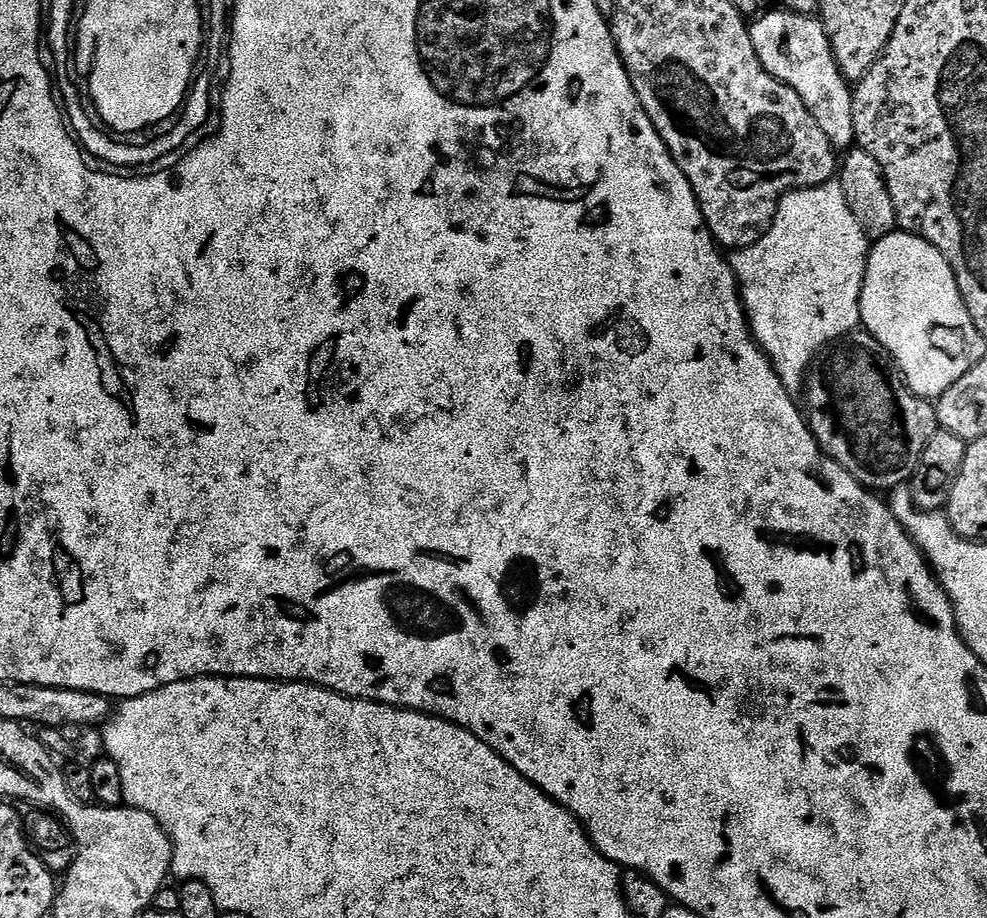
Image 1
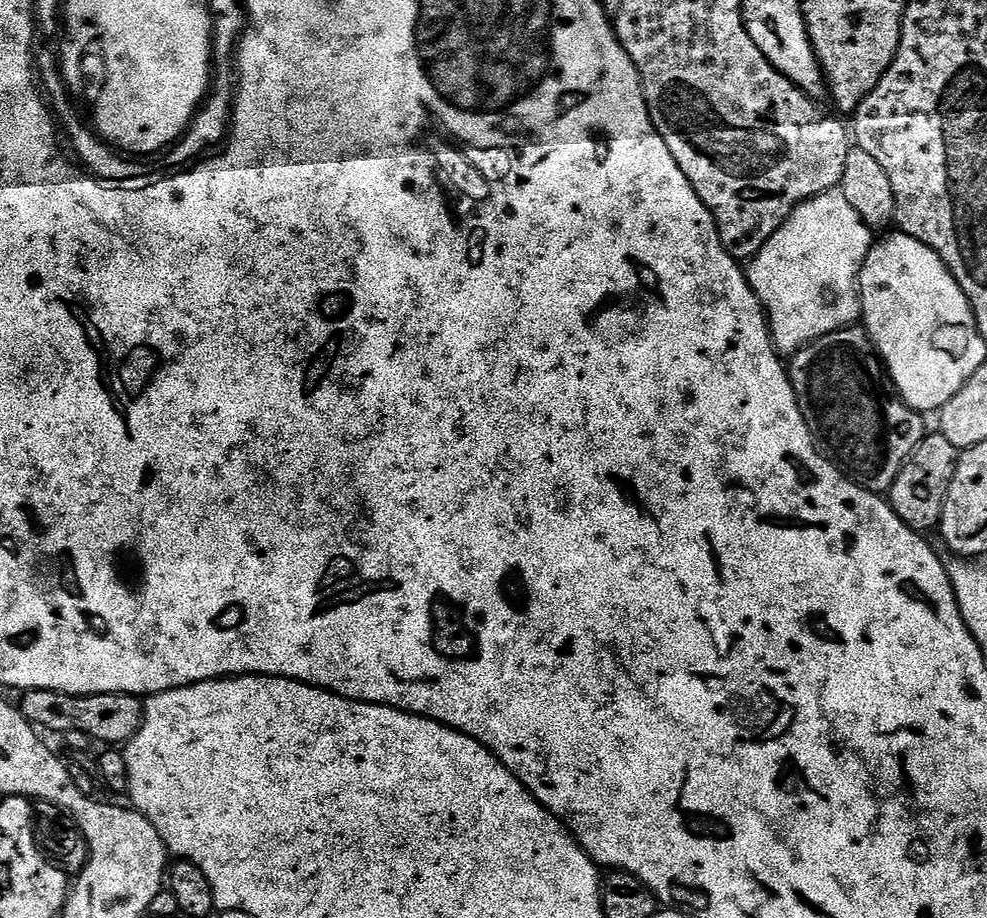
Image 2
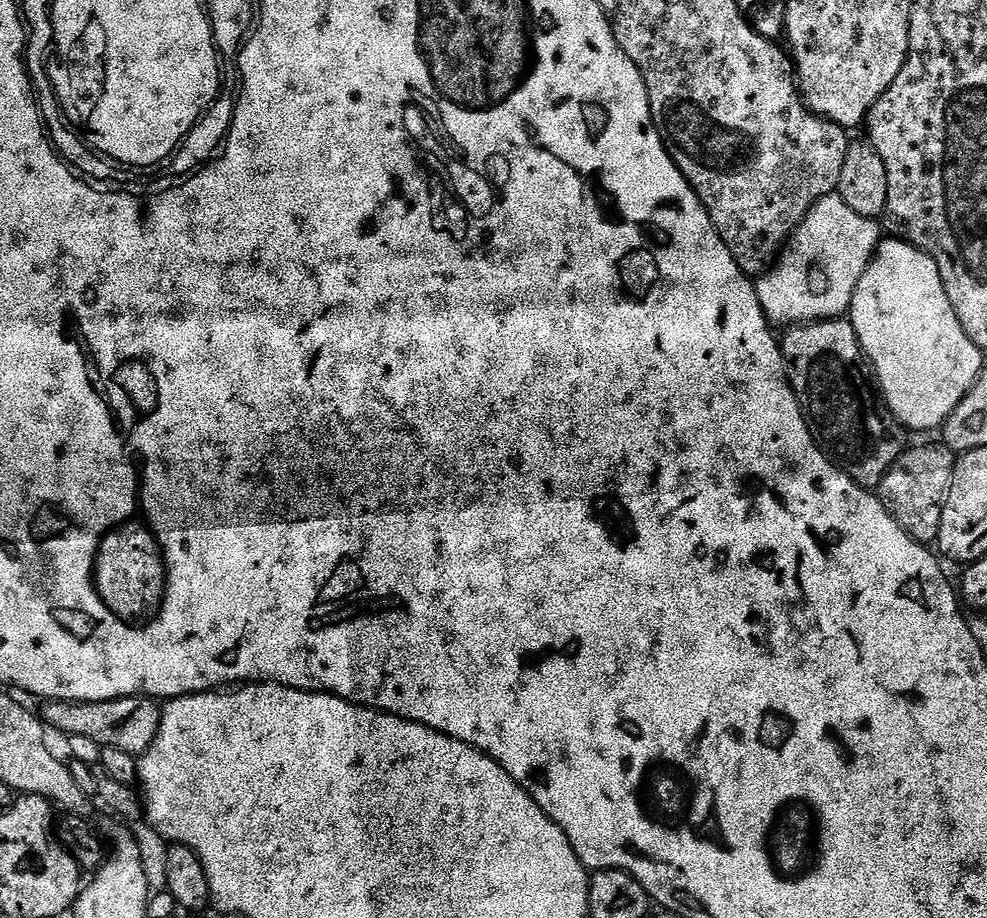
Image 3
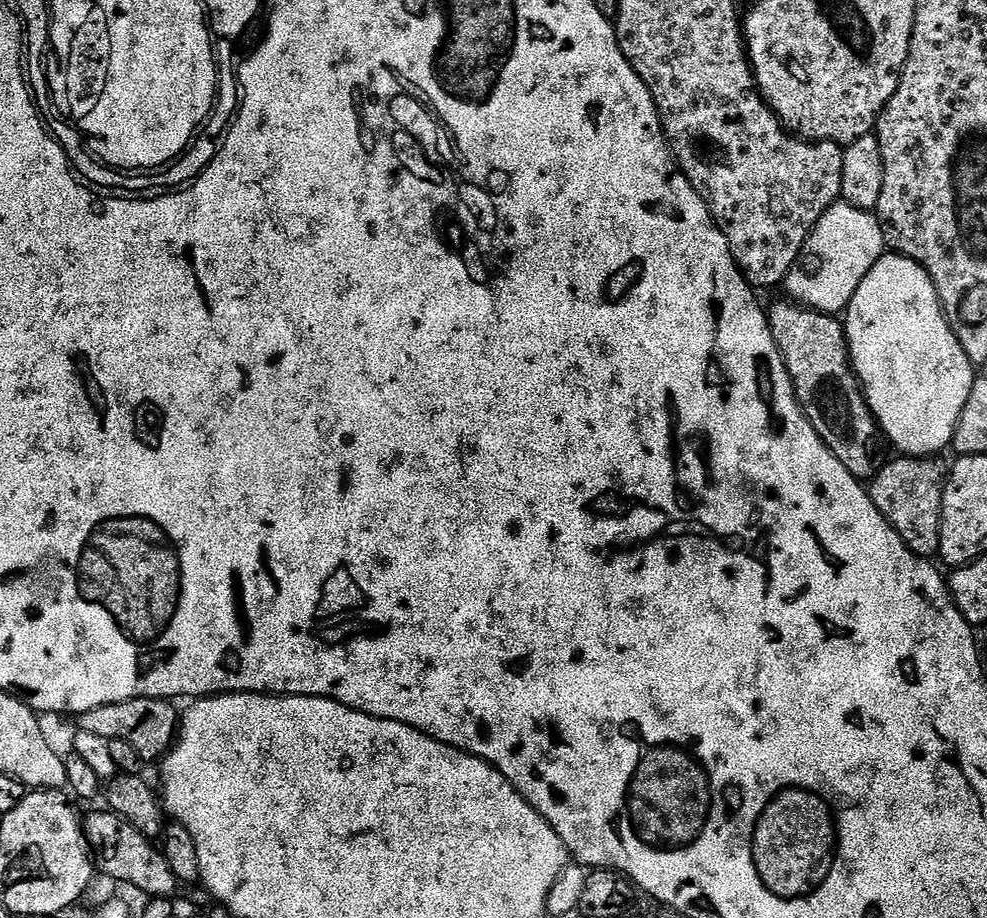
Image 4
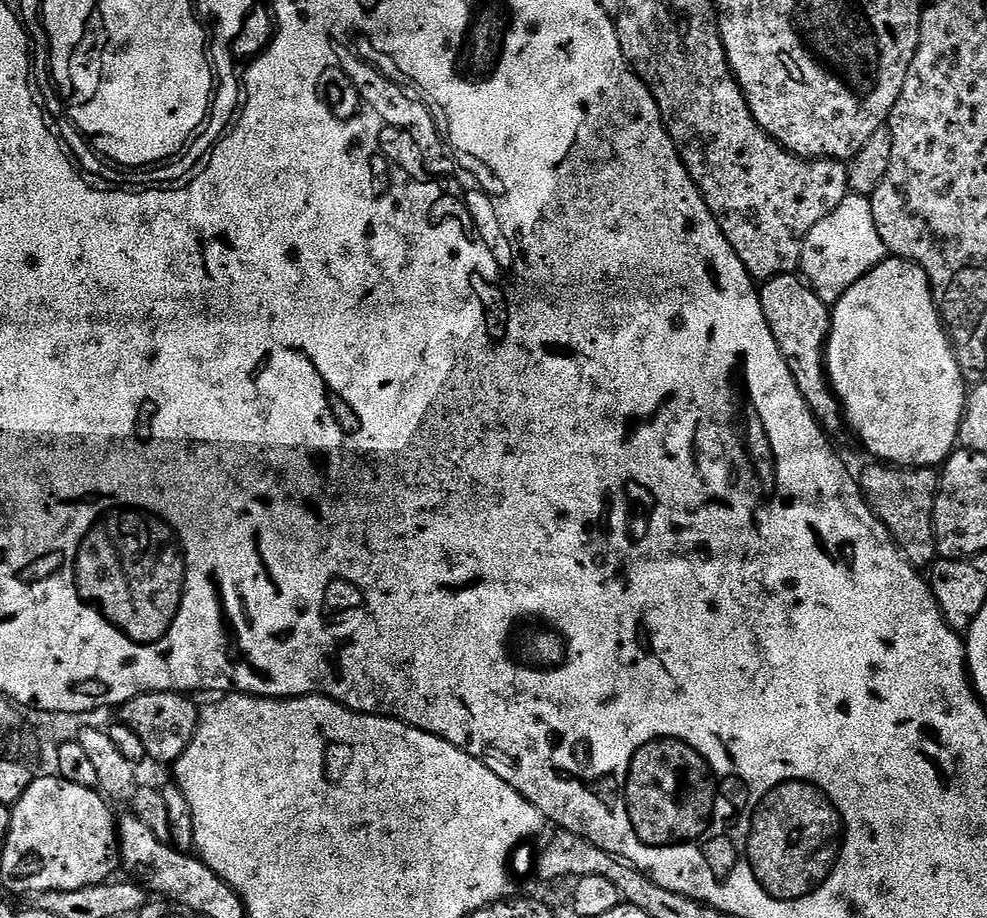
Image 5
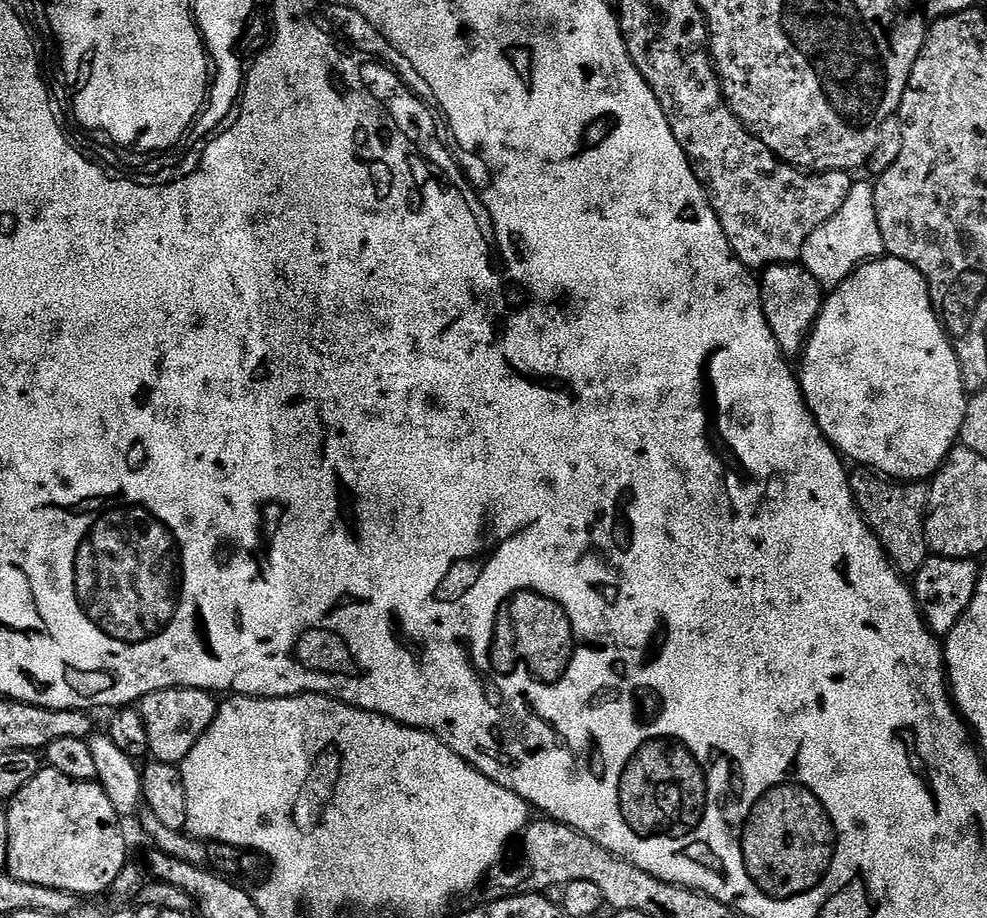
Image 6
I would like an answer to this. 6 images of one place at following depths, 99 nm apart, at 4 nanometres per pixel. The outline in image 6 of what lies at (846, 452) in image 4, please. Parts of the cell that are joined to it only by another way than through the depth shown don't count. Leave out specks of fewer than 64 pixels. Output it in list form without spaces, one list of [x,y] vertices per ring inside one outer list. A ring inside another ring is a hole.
[[[803,263],[772,264],[763,269],[758,276],[760,301],[766,314],[766,322],[774,334],[774,342],[789,358],[796,358],[803,353],[808,336],[820,313],[822,289],[817,280],[804,268]]]

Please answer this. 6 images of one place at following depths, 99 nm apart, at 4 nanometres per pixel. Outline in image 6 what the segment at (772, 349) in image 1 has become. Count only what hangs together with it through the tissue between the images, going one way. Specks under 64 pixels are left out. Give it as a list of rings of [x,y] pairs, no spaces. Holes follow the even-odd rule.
[[[853,183],[850,194],[846,194],[846,202],[842,202],[842,210],[838,210],[834,218],[818,226],[818,230],[814,230],[810,238],[806,238],[800,260],[808,273],[818,281],[821,289],[837,288],[857,268],[885,255],[882,230],[878,230],[875,193],[876,189],[871,183]]]

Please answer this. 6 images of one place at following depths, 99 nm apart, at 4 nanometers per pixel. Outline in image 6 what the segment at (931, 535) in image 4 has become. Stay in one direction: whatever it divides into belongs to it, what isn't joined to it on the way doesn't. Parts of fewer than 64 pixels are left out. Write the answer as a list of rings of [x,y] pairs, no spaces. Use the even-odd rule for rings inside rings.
[[[856,470],[848,485],[856,509],[864,516],[870,530],[884,547],[896,571],[905,578],[915,577],[928,559],[928,542],[924,538],[924,513],[928,511],[928,488],[920,482],[893,482],[871,470]]]

